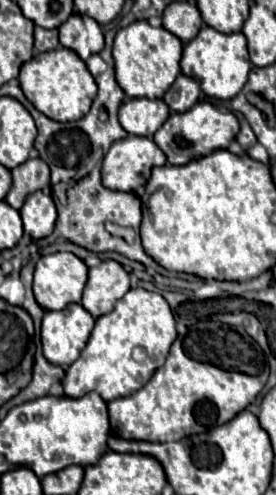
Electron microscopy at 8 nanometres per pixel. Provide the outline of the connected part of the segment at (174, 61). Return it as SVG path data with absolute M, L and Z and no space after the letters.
M146 20L132 22L122 28L112 46L114 56L114 72L116 82L130 98L162 98L166 90L172 86L176 76L180 74L180 58L182 58L182 42L170 34L166 28L152 28Z

